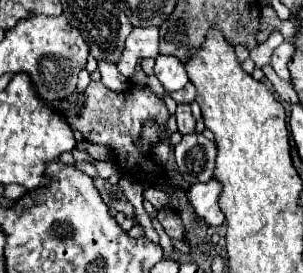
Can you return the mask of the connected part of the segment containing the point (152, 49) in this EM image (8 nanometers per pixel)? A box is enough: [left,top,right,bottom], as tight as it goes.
[118,27,158,77]

